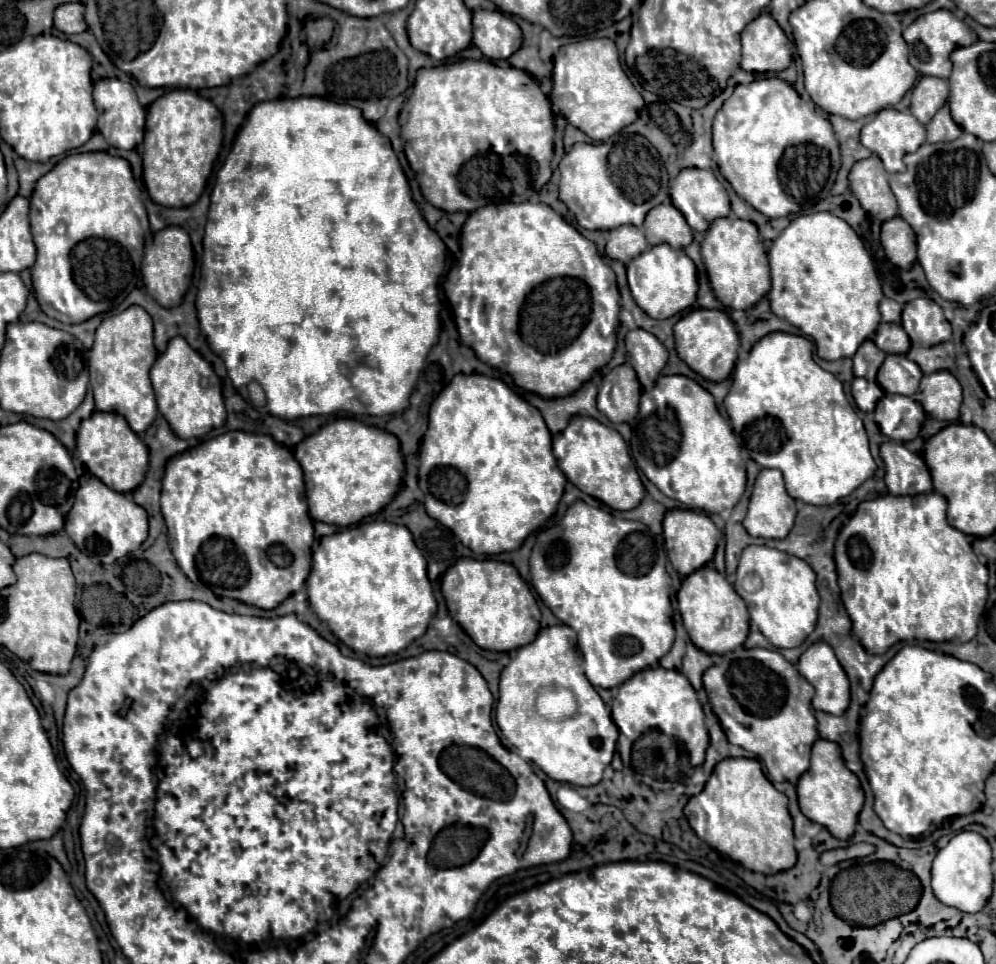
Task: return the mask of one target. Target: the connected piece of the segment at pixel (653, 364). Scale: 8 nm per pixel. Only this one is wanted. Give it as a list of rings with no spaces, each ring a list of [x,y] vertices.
[[[643,329],[629,331],[625,337],[625,347],[627,347],[627,361],[637,371],[639,383],[643,385],[643,389],[649,391],[649,387],[653,387],[655,379],[659,377],[663,365],[667,363],[669,357],[667,349],[655,335]]]

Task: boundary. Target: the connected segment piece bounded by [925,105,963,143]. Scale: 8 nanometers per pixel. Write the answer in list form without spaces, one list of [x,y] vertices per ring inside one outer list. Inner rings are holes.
[[[943,105],[935,117],[925,125],[927,129],[927,141],[929,143],[941,143],[941,141],[953,141],[957,139],[963,131],[961,127],[957,127],[957,123],[953,123],[949,107]]]

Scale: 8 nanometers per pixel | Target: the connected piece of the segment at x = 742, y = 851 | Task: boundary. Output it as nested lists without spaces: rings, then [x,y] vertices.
[[[729,757],[715,765],[703,791],[689,799],[685,817],[697,837],[719,853],[729,855],[749,871],[773,875],[791,869],[797,861],[793,821],[787,805],[789,799],[763,775],[763,767],[757,759]]]

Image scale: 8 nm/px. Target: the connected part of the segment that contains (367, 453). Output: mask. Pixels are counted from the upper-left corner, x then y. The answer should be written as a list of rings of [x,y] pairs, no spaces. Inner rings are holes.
[[[351,417],[335,419],[317,433],[305,437],[295,449],[305,475],[307,505],[313,521],[349,527],[367,515],[381,511],[399,491],[403,479],[403,455],[399,439],[379,427],[359,423]]]

